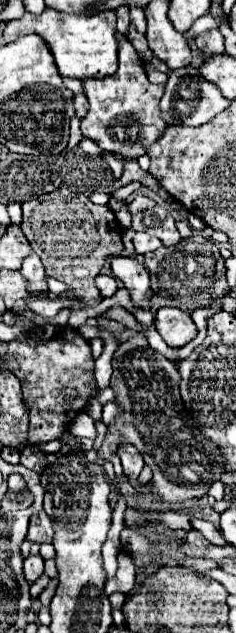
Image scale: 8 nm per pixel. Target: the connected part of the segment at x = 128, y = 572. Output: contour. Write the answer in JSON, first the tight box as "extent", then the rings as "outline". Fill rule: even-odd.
{"extent":[106,551,136,595],"outline":[[[126,551],[118,553],[118,571],[114,579],[106,581],[106,593],[124,593],[130,595],[136,585],[136,569],[132,563],[132,557]]]}

